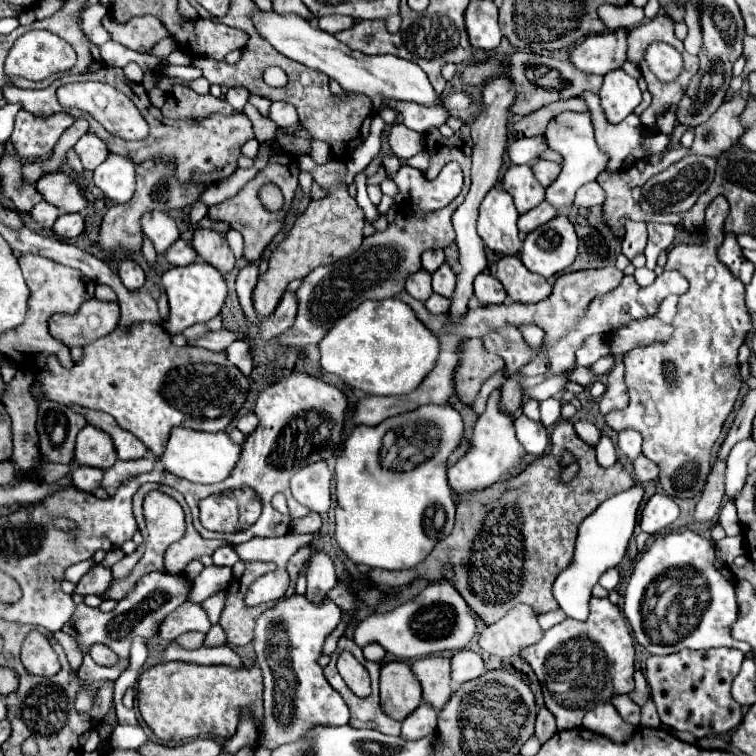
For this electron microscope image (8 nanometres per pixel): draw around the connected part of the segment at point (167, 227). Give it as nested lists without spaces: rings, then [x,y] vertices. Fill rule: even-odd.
[[[147,212],[141,218],[145,236],[153,242],[157,254],[165,254],[167,248],[179,238],[175,220],[167,212]]]

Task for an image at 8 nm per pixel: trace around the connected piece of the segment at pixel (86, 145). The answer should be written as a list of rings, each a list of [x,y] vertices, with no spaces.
[[[85,134],[77,144],[75,144],[75,152],[79,154],[79,158],[85,170],[95,170],[107,156],[109,156],[109,148],[107,144],[93,134]]]

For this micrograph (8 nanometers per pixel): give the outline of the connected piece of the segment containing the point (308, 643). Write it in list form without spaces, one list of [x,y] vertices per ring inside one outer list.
[[[295,594],[287,600],[279,600],[273,608],[265,610],[257,618],[253,646],[265,684],[265,720],[261,726],[259,744],[277,748],[279,744],[299,740],[309,728],[317,724],[341,726],[349,722],[349,708],[345,700],[331,688],[331,684],[323,676],[323,668],[317,664],[323,642],[329,632],[335,630],[339,620],[341,610],[337,604],[333,604],[331,600],[325,600],[325,604],[315,604],[307,600],[305,594]]]

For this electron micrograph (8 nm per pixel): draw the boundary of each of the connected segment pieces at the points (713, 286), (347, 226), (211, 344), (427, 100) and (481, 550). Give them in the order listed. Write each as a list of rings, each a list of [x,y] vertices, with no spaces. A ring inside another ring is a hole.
[[[717,196],[717,198],[707,206],[707,212],[705,212],[705,230],[699,232],[699,234],[703,236],[705,242],[703,242],[701,246],[673,246],[673,250],[669,252],[665,268],[675,268],[675,270],[679,270],[679,272],[689,280],[689,290],[679,298],[679,310],[677,310],[677,316],[675,316],[675,320],[673,320],[675,332],[673,332],[673,336],[671,336],[667,342],[651,344],[651,346],[639,346],[639,348],[635,348],[633,352],[627,352],[627,354],[625,354],[625,360],[623,360],[623,362],[625,362],[625,384],[627,384],[627,388],[629,388],[631,400],[629,400],[629,406],[627,406],[627,408],[617,410],[617,412],[609,412],[606,416],[606,423],[616,432],[619,432],[621,428],[635,428],[635,430],[643,436],[643,454],[659,466],[659,470],[661,470],[661,472],[659,472],[659,482],[661,482],[663,490],[665,490],[669,496],[673,496],[673,498],[695,498],[695,496],[703,490],[703,486],[705,486],[705,482],[707,482],[707,476],[709,476],[709,470],[711,470],[711,450],[713,450],[713,444],[715,444],[715,440],[719,438],[721,428],[723,428],[723,422],[725,422],[725,418],[729,416],[729,412],[733,410],[733,404],[735,404],[735,400],[737,400],[737,396],[739,396],[739,390],[741,390],[741,384],[743,384],[743,378],[741,378],[741,372],[739,372],[739,362],[737,362],[737,350],[739,350],[739,346],[745,342],[745,336],[747,336],[749,330],[751,330],[751,318],[749,318],[747,306],[743,306],[743,288],[745,288],[745,286],[717,260],[717,248],[719,248],[719,244],[721,244],[723,238],[725,238],[725,234],[723,234],[723,222],[725,222],[727,214],[729,214],[729,202],[727,202],[723,196]]]
[[[299,156],[299,170],[301,172],[311,172],[313,180],[327,188],[327,196],[319,200],[311,200],[307,212],[293,224],[285,240],[273,250],[269,258],[269,270],[259,278],[255,292],[253,292],[253,306],[259,316],[271,316],[271,312],[277,308],[279,300],[283,298],[289,282],[305,278],[313,268],[321,264],[331,264],[335,260],[341,260],[343,256],[353,254],[361,242],[363,242],[363,224],[365,224],[365,214],[357,206],[355,198],[347,194],[347,186],[343,184],[345,176],[345,164],[337,160],[329,160],[323,166],[317,166],[311,156]]]
[[[219,330],[219,332],[207,332],[205,336],[201,336],[195,346],[201,346],[201,348],[207,348],[211,352],[225,352],[227,346],[231,346],[235,340],[239,340],[239,336],[231,330]]]
[[[253,12],[251,20],[255,24],[255,30],[263,40],[267,40],[277,52],[283,56],[297,60],[299,64],[305,64],[309,68],[315,68],[329,78],[337,80],[343,90],[347,92],[363,92],[371,98],[372,109],[377,110],[381,104],[379,96],[395,98],[395,100],[409,100],[423,106],[447,106],[453,110],[465,110],[471,106],[471,96],[467,92],[455,92],[449,94],[447,100],[437,100],[437,94],[433,92],[429,78],[419,68],[419,64],[403,60],[399,56],[367,56],[363,52],[355,52],[341,44],[333,34],[327,34],[315,26],[313,20],[295,16],[295,14],[277,14],[277,12]]]
[[[561,420],[551,434],[549,454],[527,464],[521,474],[479,492],[457,494],[455,528],[451,536],[443,538],[433,548],[423,564],[399,572],[375,568],[359,578],[359,582],[389,588],[413,584],[415,580],[433,584],[445,580],[443,566],[447,562],[453,566],[453,586],[485,624],[495,624],[521,602],[529,604],[537,614],[557,610],[551,586],[573,558],[579,524],[595,512],[603,500],[631,486],[635,486],[633,476],[619,460],[611,468],[599,466],[595,448],[575,434],[569,420]],[[565,450],[569,450],[573,462],[579,464],[579,476],[575,476],[571,484],[563,484],[563,480],[557,478],[563,470],[559,458]]]

